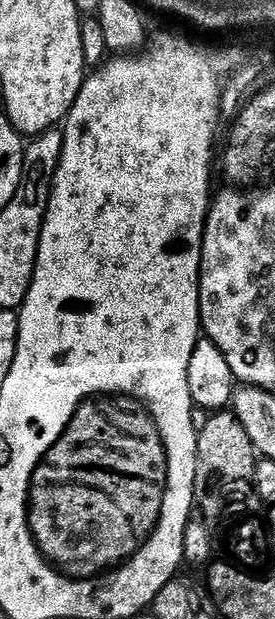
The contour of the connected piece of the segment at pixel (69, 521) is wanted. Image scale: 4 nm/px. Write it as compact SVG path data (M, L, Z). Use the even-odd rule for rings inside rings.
M37 478L29 480L25 526L33 534L33 544L49 552L55 562L63 564L73 574L87 574L93 566L103 566L109 560L119 558L119 552L127 554L133 548L129 524L113 506L113 500L107 500L88 488L79 490L73 486L72 480L57 484L41 484Z

